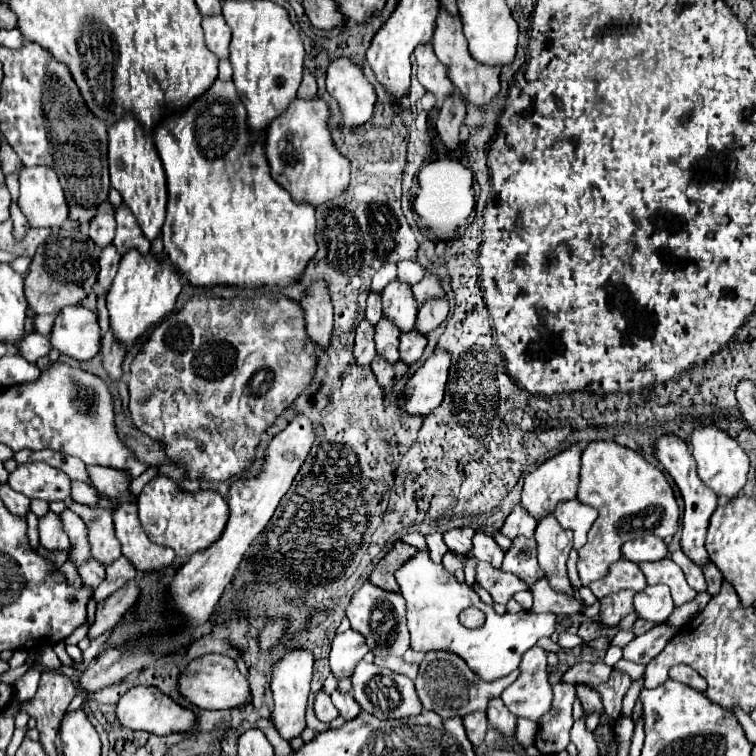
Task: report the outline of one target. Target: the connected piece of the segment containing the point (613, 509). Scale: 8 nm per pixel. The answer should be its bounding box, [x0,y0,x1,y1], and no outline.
[578,440,678,586]

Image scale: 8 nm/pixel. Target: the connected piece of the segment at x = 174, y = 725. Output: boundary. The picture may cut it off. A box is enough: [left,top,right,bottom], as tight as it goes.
[116,686,198,736]

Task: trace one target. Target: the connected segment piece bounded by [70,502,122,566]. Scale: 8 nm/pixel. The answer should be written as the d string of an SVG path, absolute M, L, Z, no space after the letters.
M74 502L70 508L86 522L92 556L98 562L108 566L114 558L118 558L122 554L118 538L114 536L114 524L112 524L112 510L110 508L86 506L86 504L78 504L78 502Z

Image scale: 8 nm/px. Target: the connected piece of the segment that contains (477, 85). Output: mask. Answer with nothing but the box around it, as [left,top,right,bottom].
[432,12,500,104]

